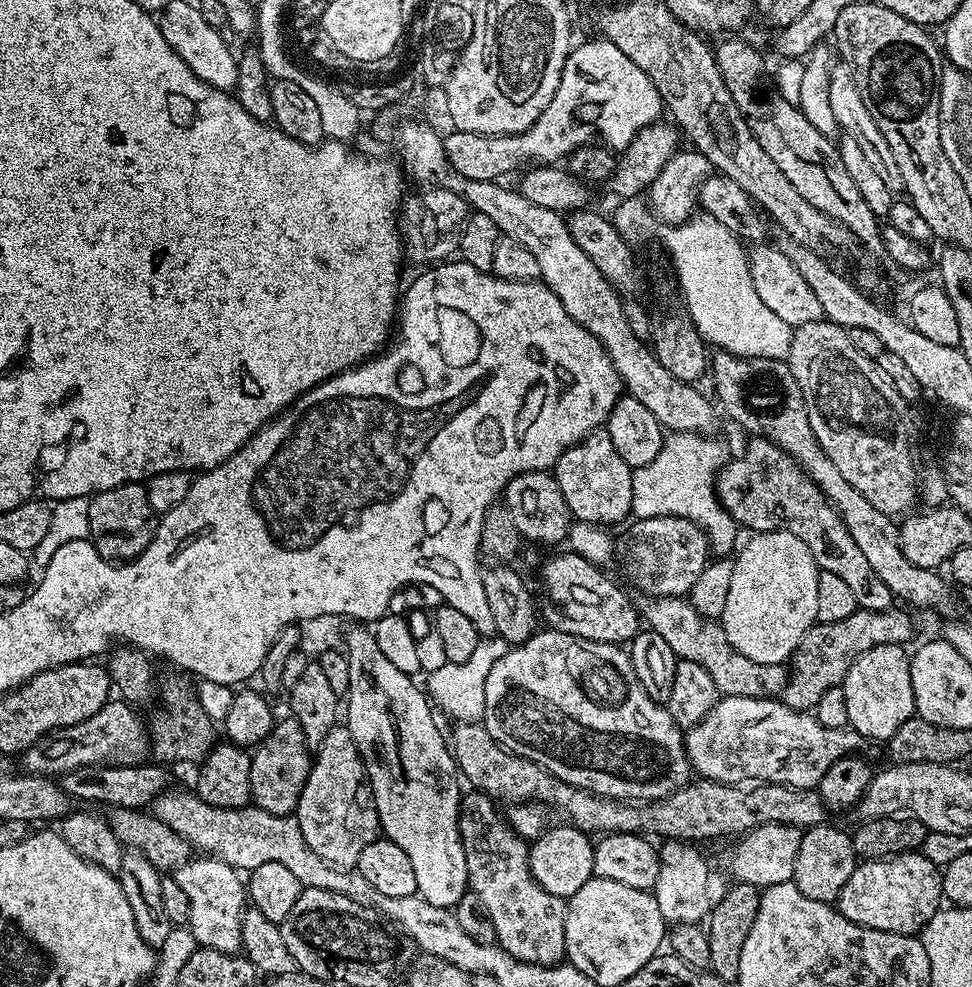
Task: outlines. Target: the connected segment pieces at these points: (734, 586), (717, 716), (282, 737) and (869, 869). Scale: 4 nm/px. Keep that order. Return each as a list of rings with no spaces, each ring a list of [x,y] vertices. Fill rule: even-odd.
[[[788,531],[755,533],[750,538],[739,556],[735,557],[730,590],[728,590],[720,623],[728,642],[740,654],[758,664],[783,665],[807,630],[817,622],[820,569],[808,546]]]
[[[727,696],[717,699],[704,721],[686,732],[686,760],[697,768],[706,780],[719,781],[726,785],[740,786],[745,782],[783,784],[791,788],[815,789],[840,755],[849,753],[858,737],[855,732],[839,728],[824,728],[815,715],[788,708],[776,698],[756,699],[748,696]]]
[[[286,716],[273,725],[266,738],[251,753],[250,784],[253,803],[272,814],[291,815],[297,806],[300,787],[310,771],[311,761],[306,754],[308,741],[301,724],[293,716]]]
[[[919,851],[904,852],[887,860],[857,863],[854,874],[842,886],[835,907],[855,924],[903,936],[919,933],[942,907],[940,872]]]

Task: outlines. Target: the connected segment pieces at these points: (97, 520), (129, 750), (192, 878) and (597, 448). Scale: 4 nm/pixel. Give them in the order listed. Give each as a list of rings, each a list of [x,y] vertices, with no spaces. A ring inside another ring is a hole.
[[[133,482],[98,492],[88,502],[88,535],[98,554],[113,562],[126,561],[139,555],[156,532],[158,514],[150,506],[148,489]]]
[[[109,699],[108,703],[98,710],[86,722],[75,724],[73,728],[65,728],[55,738],[50,738],[50,766],[54,774],[73,771],[78,767],[115,765],[140,766],[150,756],[150,732],[142,721],[136,717],[137,709],[133,705],[119,699]]]
[[[198,859],[200,860],[188,860],[185,864],[177,863],[174,868],[175,880],[190,902],[187,927],[191,929],[199,947],[213,948],[219,952],[239,953],[240,913],[246,892],[245,881],[239,871],[222,860]]]
[[[607,431],[588,433],[578,444],[573,444],[556,459],[554,475],[566,498],[569,513],[577,521],[613,526],[619,520],[629,519],[632,510],[633,469],[622,462],[622,454],[614,450]]]

